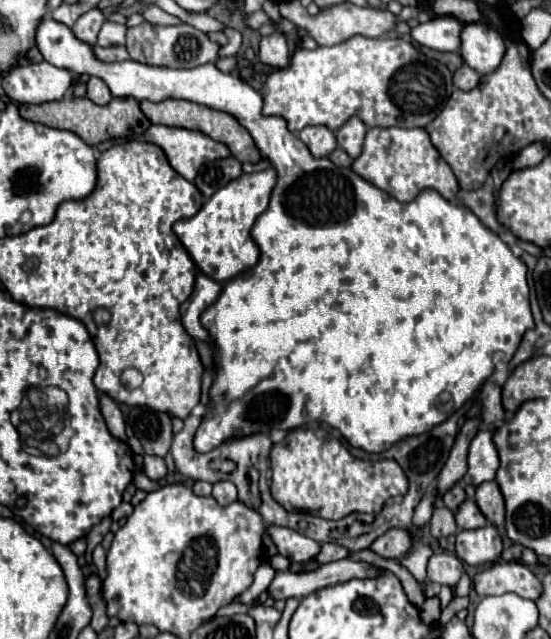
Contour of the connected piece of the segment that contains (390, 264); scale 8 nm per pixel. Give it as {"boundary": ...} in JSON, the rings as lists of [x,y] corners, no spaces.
{"boundary":[[[45,17],[37,29],[37,47],[43,55],[43,59],[55,67],[73,71],[77,75],[87,73],[87,75],[101,77],[109,85],[113,97],[133,97],[137,101],[147,99],[147,101],[155,101],[155,103],[165,101],[165,99],[187,99],[187,101],[205,105],[209,109],[225,111],[225,113],[233,115],[251,133],[261,155],[267,157],[271,161],[271,165],[277,169],[277,185],[271,191],[269,207],[257,217],[257,221],[251,229],[251,239],[259,247],[257,265],[247,269],[245,273],[239,273],[231,281],[227,281],[223,285],[219,299],[201,313],[201,325],[207,329],[209,339],[215,345],[215,359],[217,361],[215,361],[215,379],[209,389],[209,403],[207,403],[209,413],[203,417],[203,421],[195,433],[195,441],[193,441],[193,447],[197,451],[207,453],[207,451],[219,447],[221,443],[225,443],[227,439],[243,439],[243,437],[257,435],[257,433],[269,433],[273,429],[291,431],[291,429],[297,429],[309,421],[325,421],[327,425],[339,429],[341,435],[353,447],[361,447],[369,453],[387,451],[393,443],[397,443],[397,439],[403,439],[409,435],[421,435],[421,431],[429,431],[429,427],[435,427],[435,425],[443,423],[449,415],[453,415],[479,389],[479,385],[493,373],[493,369],[495,369],[493,355],[497,351],[501,351],[505,355],[503,359],[511,359],[517,345],[521,343],[523,333],[527,329],[535,327],[533,317],[531,317],[531,309],[529,309],[529,287],[527,287],[525,263],[519,257],[515,257],[511,253],[511,249],[491,229],[487,229],[467,207],[449,203],[433,189],[421,191],[409,203],[399,203],[397,199],[393,199],[385,191],[381,191],[375,185],[361,179],[351,169],[339,169],[327,157],[315,159],[309,153],[309,149],[301,143],[301,139],[297,139],[285,127],[283,119],[261,115],[261,95],[251,85],[247,85],[245,81],[233,77],[229,73],[221,73],[213,63],[205,63],[205,65],[199,65],[193,69],[149,67],[149,65],[143,65],[143,63],[137,63],[131,59],[119,61],[119,63],[101,63],[99,59],[95,59],[91,45],[81,43],[69,27],[53,21],[51,17]]]}

